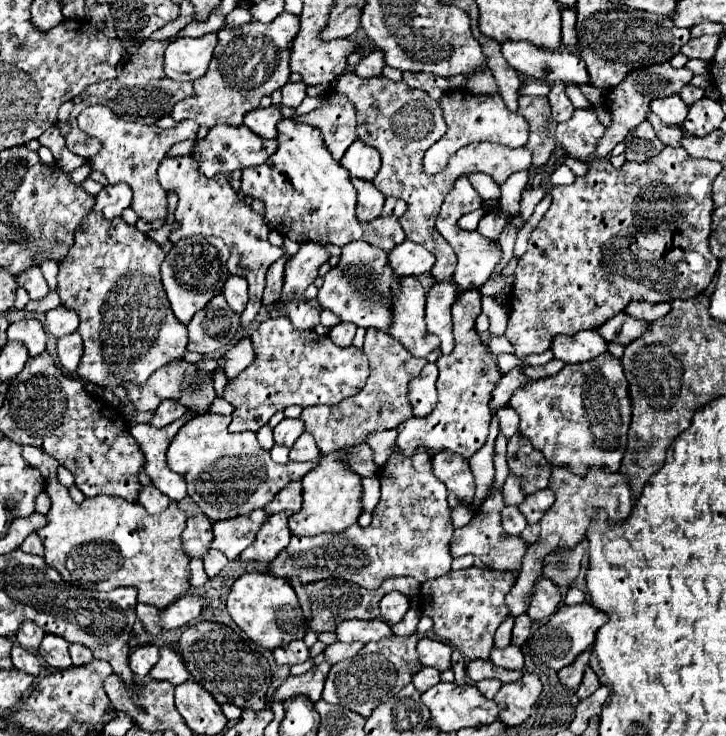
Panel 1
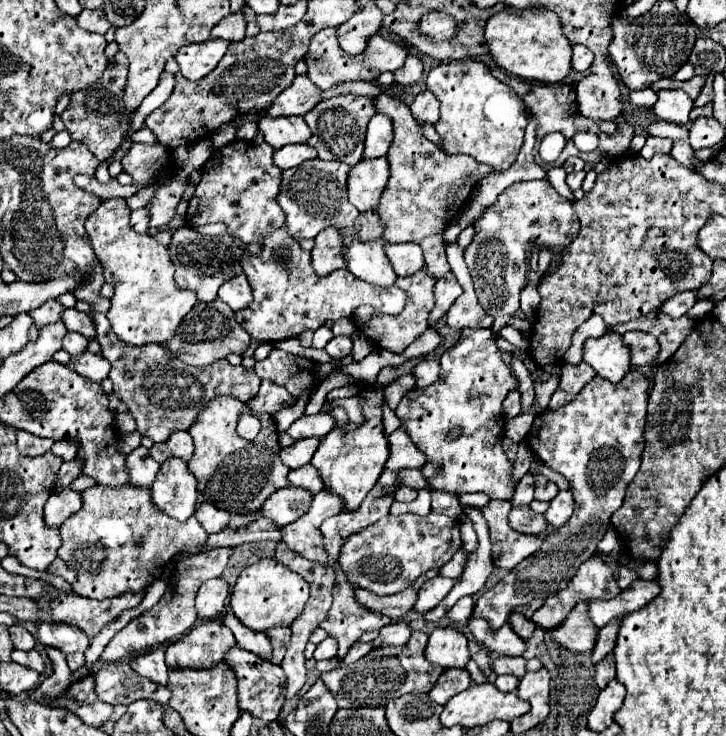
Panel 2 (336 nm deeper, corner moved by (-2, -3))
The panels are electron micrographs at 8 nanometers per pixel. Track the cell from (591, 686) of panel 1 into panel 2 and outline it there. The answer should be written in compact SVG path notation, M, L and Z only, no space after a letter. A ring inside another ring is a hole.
M608 655L608 657L604 657L600 663L596 663L596 685L598 685L600 689L604 689L614 677L616 677L614 659L612 659L612 655Z

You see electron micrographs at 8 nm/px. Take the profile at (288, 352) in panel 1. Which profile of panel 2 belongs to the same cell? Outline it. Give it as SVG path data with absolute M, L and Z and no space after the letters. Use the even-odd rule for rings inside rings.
M272 349L264 361L256 363L254 371L260 379L268 379L276 385L286 387L294 401L298 401L304 391L312 393L324 379L330 377L320 373L320 363L308 357L290 355L280 349Z

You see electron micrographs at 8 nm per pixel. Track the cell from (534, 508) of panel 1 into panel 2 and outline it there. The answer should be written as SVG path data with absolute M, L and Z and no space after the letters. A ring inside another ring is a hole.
M560 491L556 495L556 499L550 501L550 507L548 511L544 513L546 521L552 525L552 527L562 527L570 515L574 513L574 499L572 499L572 493L570 491Z

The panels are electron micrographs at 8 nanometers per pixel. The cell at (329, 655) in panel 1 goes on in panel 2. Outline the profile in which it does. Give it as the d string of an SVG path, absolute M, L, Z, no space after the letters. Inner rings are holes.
M390 623L380 629L378 637L372 641L374 647L384 647L384 645L404 645L410 639L410 627L408 623Z

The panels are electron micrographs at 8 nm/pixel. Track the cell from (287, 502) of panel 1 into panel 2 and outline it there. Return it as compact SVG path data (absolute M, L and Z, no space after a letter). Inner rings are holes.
M304 465L300 469L292 469L288 473L288 481L290 481L290 485L302 487L302 489L310 491L312 495L316 495L316 493L320 493L324 489L322 481L318 479L318 471L314 471L312 465Z

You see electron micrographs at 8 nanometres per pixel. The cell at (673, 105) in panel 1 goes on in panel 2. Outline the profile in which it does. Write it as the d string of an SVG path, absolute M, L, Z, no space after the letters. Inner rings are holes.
M662 89L658 91L658 101L652 107L652 113L668 123L676 123L682 127L688 127L690 109L694 107L692 99L680 91L680 89Z

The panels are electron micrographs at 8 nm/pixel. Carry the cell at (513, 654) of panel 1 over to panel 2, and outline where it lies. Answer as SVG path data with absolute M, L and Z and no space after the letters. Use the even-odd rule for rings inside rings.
M470 619L468 629L480 645L484 645L488 651L496 655L520 657L526 651L526 643L512 631L508 623L506 627L500 627L498 631L490 631L484 619Z

